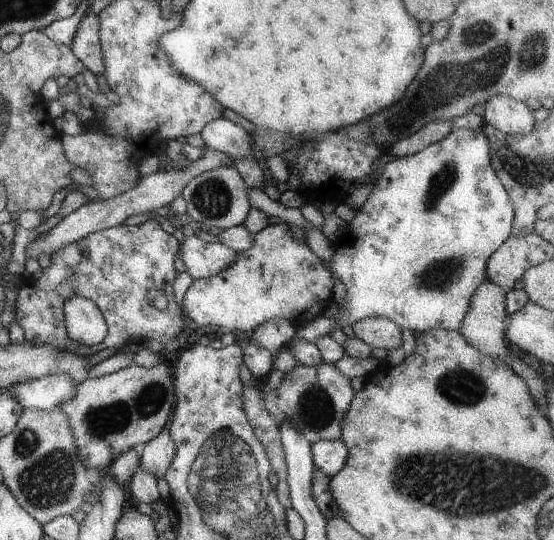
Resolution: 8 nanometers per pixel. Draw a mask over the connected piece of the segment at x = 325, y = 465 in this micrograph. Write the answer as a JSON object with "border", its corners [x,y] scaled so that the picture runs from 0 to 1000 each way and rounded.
{"border":[[[616,811],[597,817],[574,817],[560,822],[567,869],[583,872],[583,881],[601,883],[626,850],[626,831],[619,824]]]}

